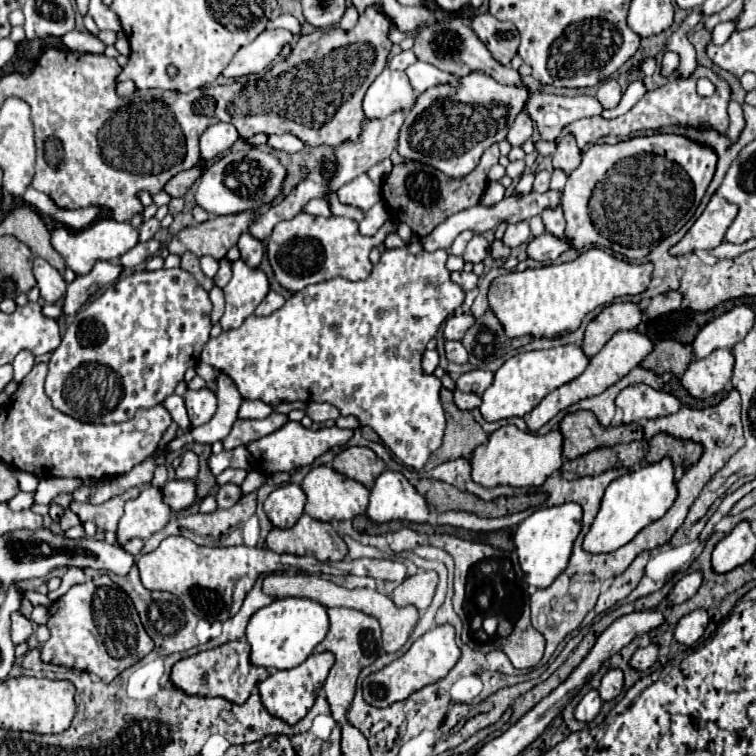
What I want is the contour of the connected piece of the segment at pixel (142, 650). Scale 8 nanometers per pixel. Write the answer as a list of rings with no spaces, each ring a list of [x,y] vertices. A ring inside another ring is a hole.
[[[100,575],[82,585],[74,585],[48,609],[50,639],[42,645],[42,661],[94,673],[102,683],[110,683],[124,669],[132,667],[154,647],[144,631],[132,599],[108,577]]]

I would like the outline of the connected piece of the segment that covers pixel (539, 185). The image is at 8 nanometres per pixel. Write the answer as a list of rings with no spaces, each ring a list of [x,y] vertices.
[[[538,171],[536,181],[534,181],[534,191],[544,193],[550,189],[550,173],[548,171]]]

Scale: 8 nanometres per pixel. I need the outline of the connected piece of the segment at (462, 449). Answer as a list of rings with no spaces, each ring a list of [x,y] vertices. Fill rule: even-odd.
[[[442,389],[440,391],[440,399],[446,411],[446,431],[444,431],[444,443],[440,445],[440,449],[436,449],[428,463],[424,465],[424,471],[430,471],[438,465],[442,465],[444,461],[450,459],[470,459],[472,451],[488,441],[488,435],[484,433],[484,429],[474,421],[470,411],[462,411],[454,405],[452,401],[452,391]]]

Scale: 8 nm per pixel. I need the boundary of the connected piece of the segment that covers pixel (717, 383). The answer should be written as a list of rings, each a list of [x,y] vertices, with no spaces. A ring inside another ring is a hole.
[[[716,349],[702,361],[692,361],[684,371],[680,383],[696,399],[708,399],[720,393],[734,369],[734,355],[728,349]]]

